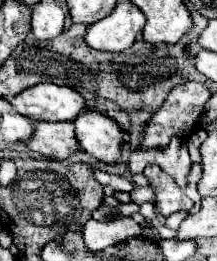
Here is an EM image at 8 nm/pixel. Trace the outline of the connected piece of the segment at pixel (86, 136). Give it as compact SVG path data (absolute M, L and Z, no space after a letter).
M83 110L73 120L73 124L79 148L83 152L107 164L119 160L119 144L123 142L123 132L115 120L99 112Z

